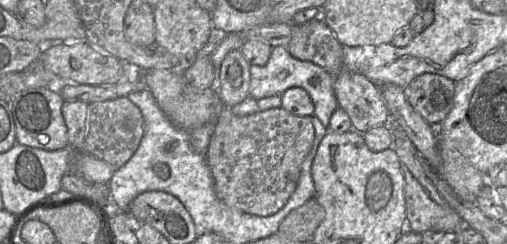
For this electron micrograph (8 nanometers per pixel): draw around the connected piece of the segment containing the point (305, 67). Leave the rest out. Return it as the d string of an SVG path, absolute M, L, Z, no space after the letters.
M283 46L273 47L268 62L264 66L250 65L249 96L255 100L282 95L294 87L303 88L309 94L314 104L314 116L328 127L331 115L338 108L333 85L334 77L322 67L293 57Z

